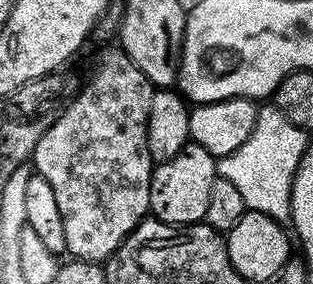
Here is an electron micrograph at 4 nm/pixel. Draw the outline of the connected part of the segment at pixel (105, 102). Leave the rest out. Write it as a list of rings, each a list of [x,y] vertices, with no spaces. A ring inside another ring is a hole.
[[[108,45],[98,51],[92,76],[69,101],[68,108],[64,107],[45,129],[30,158],[30,163],[36,166],[33,167],[35,174],[46,177],[50,189],[54,189],[58,209],[62,209],[67,254],[77,259],[87,259],[90,263],[108,260],[149,214],[150,177],[154,166],[148,148],[148,114],[154,90],[152,83],[119,46]]]

